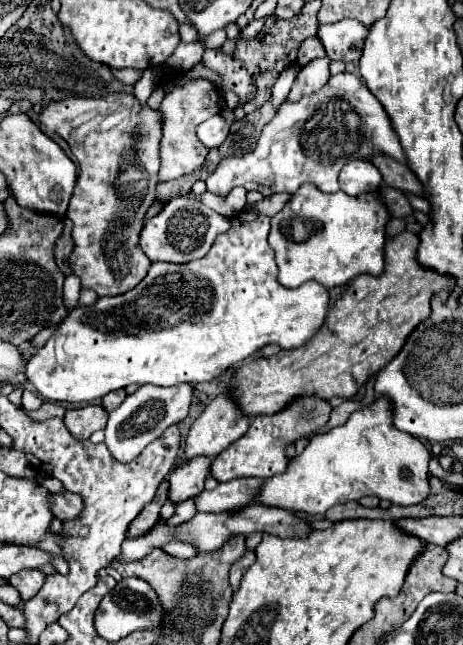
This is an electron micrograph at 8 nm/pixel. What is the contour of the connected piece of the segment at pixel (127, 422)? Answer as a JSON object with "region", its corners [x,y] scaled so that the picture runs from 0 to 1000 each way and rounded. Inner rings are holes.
{"region":[[[391,594],[378,600],[335,600],[309,597],[287,612],[279,612],[253,634],[235,640],[235,653],[227,662],[227,690],[240,699],[240,709],[257,718],[279,718],[296,712],[296,705],[335,684],[365,659],[387,656],[404,647],[408,628],[417,619],[417,597]]]}

